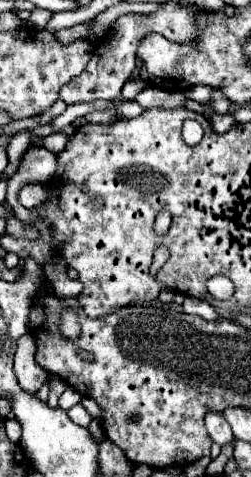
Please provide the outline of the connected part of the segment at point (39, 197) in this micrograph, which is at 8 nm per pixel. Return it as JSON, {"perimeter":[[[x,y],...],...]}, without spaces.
{"perimeter":[[[27,184],[19,190],[19,202],[25,208],[39,206],[47,198],[47,188],[43,184]]]}

